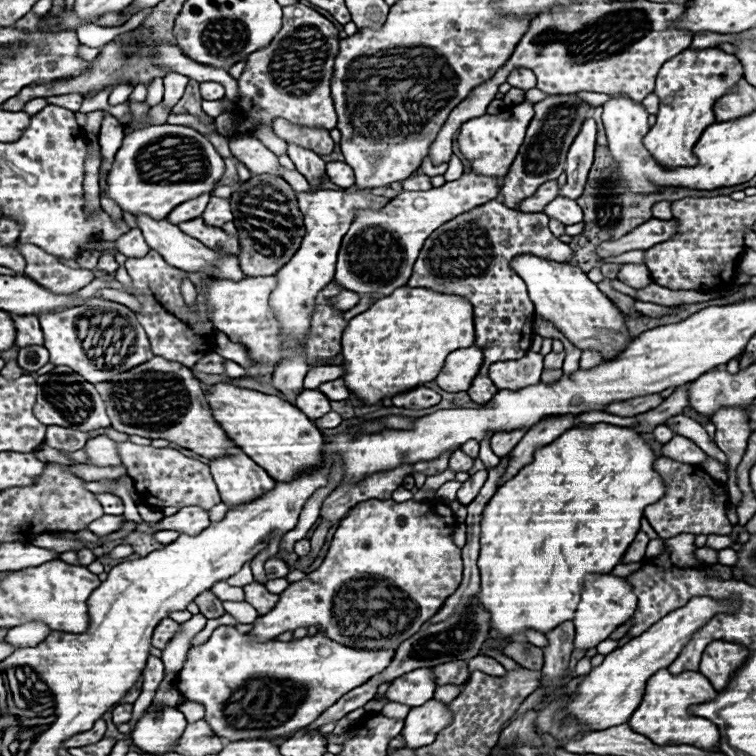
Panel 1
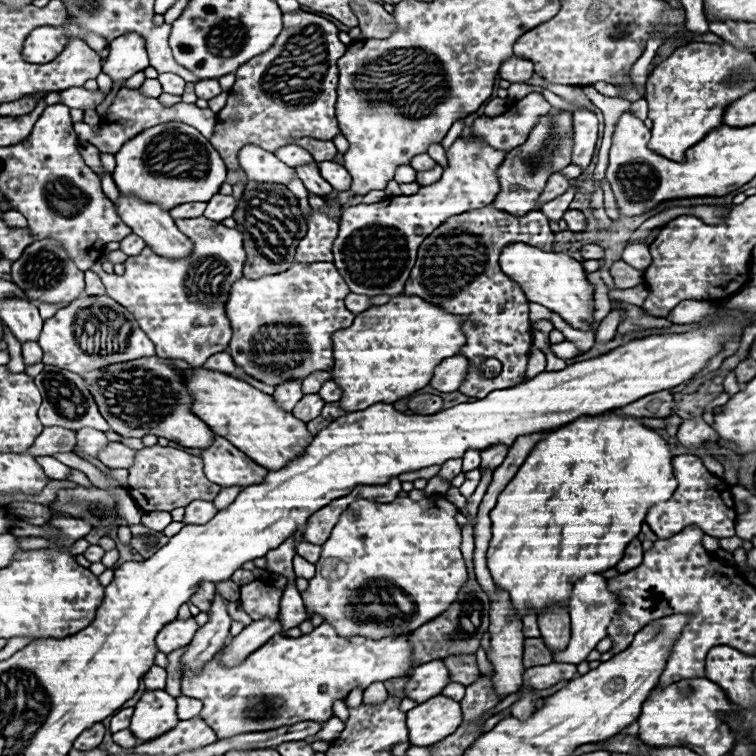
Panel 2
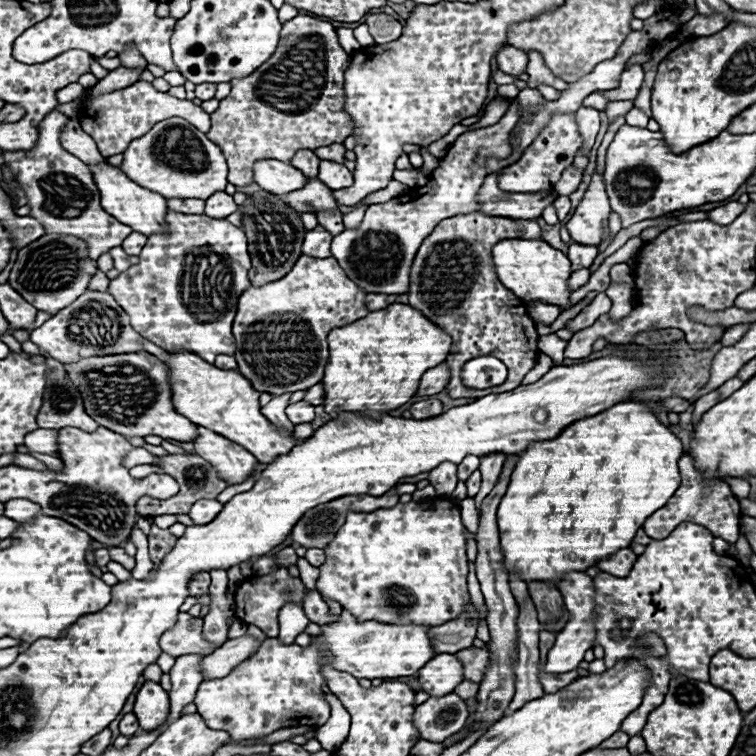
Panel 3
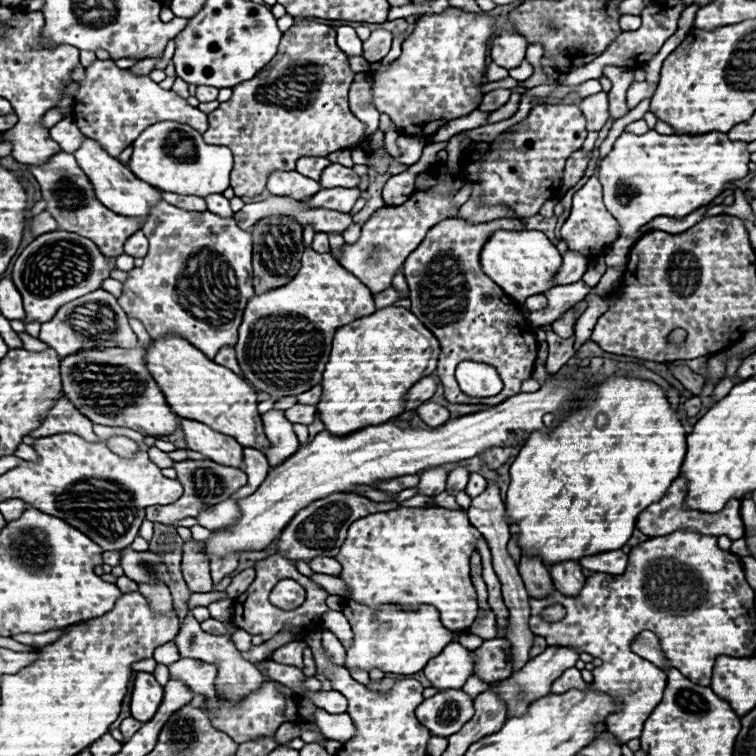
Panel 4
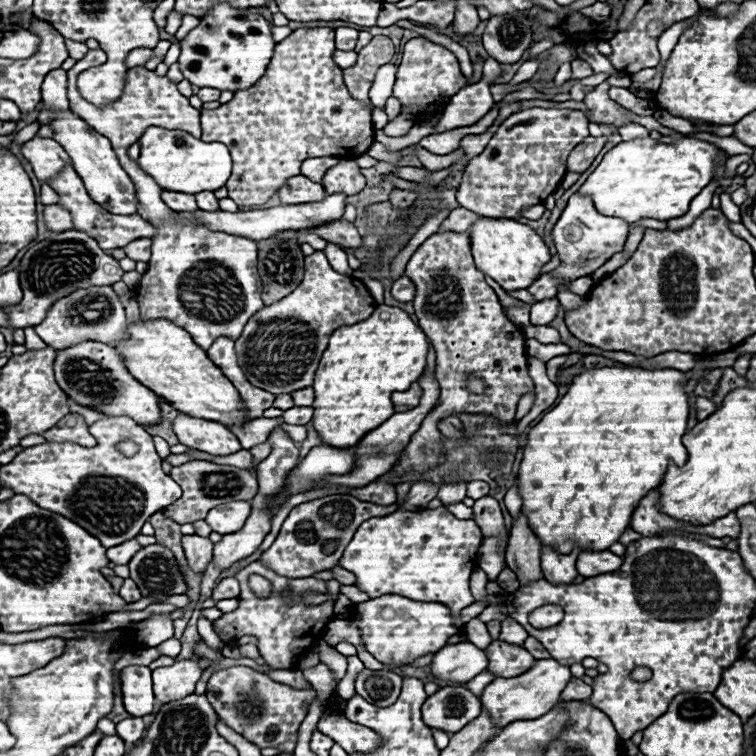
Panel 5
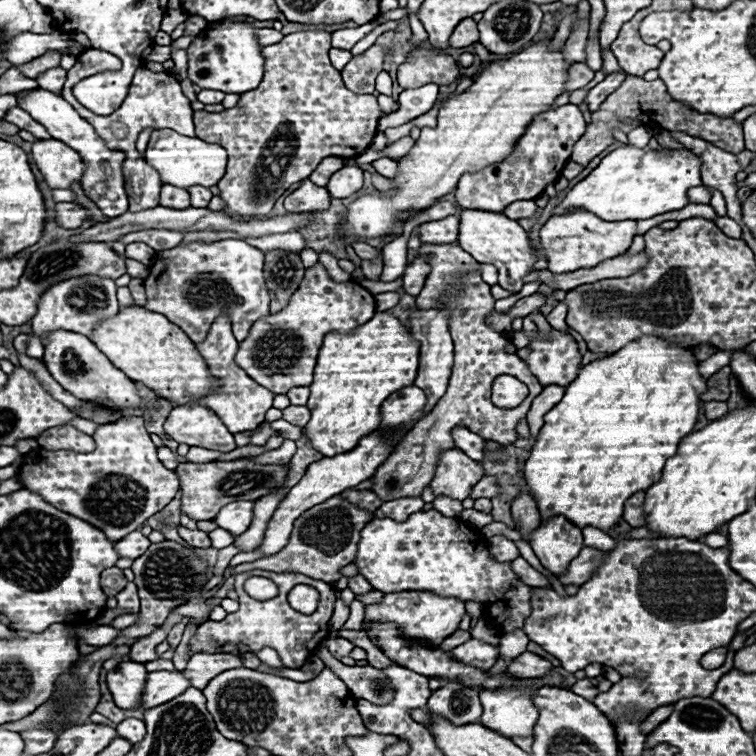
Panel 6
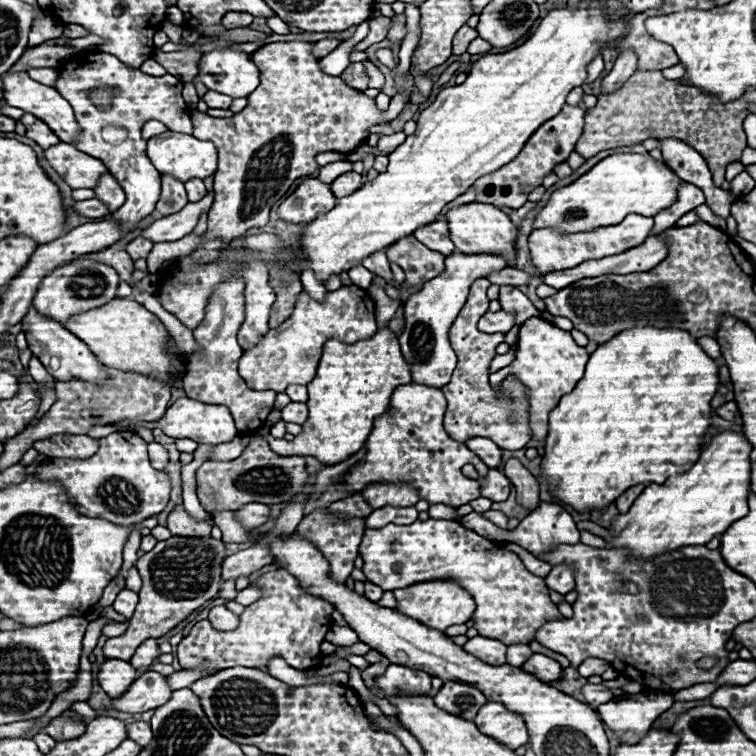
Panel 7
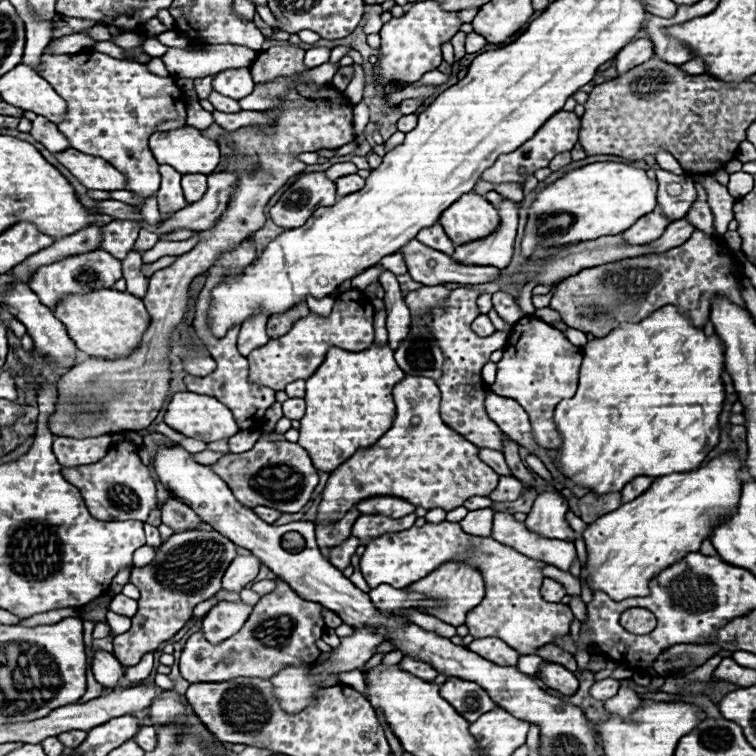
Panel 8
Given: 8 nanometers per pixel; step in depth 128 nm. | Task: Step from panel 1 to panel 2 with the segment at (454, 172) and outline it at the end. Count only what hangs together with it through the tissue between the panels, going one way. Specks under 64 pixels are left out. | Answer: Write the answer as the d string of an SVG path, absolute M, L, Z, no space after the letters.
M458 120L452 125L452 127L442 141L442 145L445 149L449 149L452 146L455 140L460 136L463 128L464 123L462 120Z

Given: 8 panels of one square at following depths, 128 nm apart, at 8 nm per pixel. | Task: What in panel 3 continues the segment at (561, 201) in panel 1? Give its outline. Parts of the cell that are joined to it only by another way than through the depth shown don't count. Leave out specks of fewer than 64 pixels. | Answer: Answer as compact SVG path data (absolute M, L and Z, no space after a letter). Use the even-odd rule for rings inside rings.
M600 172L592 175L592 184L588 192L584 194L580 206L572 214L572 218L566 222L566 228L574 242L578 244L598 244L602 238L602 230L608 224L610 204L605 192L603 177ZM574 230L574 234L572 234Z

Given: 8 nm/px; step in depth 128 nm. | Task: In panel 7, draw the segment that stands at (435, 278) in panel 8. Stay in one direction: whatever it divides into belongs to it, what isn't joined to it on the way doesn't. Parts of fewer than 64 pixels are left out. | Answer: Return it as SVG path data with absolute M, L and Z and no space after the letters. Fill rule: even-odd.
M416 238L398 240L386 250L388 260L396 262L406 272L408 286L424 286L444 270L444 256L422 246ZM504 268L504 270L498 270L494 274L490 274L490 282L492 284L512 284L512 286L526 286L530 284L532 276L524 270L516 270L516 268Z

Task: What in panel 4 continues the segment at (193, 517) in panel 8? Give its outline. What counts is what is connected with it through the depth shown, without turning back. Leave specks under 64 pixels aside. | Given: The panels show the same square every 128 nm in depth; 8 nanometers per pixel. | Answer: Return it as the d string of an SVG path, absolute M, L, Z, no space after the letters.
M186 540L184 542L184 554L182 554L182 574L186 580L186 586L192 592L210 592L212 580L210 580L210 568L208 558L202 558L198 554L198 540Z

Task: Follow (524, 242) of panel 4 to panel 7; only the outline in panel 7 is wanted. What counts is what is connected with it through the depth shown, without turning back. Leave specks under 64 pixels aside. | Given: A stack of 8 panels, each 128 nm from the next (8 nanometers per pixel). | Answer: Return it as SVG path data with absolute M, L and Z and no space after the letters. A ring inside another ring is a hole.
M480 202L462 204L462 206L452 208L446 214L446 220L448 220L448 226L450 226L450 238L452 238L458 252L462 252L462 254L494 254L494 256L502 256L506 260L506 268L512 268L516 264L518 228L496 206L482 206ZM502 284L498 300L500 300L502 310L514 313L516 325L521 325L528 318L532 318L532 316L540 316L540 310L528 300L528 296L522 294L514 286Z

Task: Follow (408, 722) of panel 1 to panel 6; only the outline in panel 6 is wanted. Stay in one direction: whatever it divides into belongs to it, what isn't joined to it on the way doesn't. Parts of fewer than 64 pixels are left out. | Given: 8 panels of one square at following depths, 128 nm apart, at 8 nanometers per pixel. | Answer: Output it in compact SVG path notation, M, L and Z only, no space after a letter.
M450 682L444 688L432 692L426 708L430 714L446 718L452 724L478 722L482 714L478 692L456 682Z

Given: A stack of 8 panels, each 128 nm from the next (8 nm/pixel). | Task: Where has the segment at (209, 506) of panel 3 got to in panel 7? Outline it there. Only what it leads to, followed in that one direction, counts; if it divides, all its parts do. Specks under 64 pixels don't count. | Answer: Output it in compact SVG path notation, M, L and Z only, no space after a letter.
M248 502L242 508L234 510L234 516L246 530L250 530L250 528L258 528L260 524L264 524L268 520L268 512L270 512L270 508L266 504Z

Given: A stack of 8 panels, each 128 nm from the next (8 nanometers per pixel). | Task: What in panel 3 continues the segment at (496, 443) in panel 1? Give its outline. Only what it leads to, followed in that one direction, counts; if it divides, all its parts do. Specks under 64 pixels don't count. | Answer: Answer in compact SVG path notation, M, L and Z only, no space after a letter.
M496 452L496 454L486 454L480 458L480 472L482 472L482 486L480 486L480 492L474 496L476 500L476 506L480 508L480 500L494 488L494 482L498 480L498 474L502 470L502 464L504 464L504 458L506 454L502 452Z

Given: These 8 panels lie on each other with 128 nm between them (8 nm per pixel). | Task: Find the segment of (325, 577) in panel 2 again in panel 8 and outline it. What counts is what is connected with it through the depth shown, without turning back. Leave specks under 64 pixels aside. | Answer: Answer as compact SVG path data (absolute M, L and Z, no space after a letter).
M444 520L440 524L424 524L420 528L412 526L402 532L388 532L372 538L364 548L360 572L370 588L378 584L406 588L446 562L460 562L478 568L486 584L486 594L484 600L466 616L468 632L474 638L502 638L520 654L534 654L534 650L540 646L550 644L552 638L568 634L574 620L566 604L550 604L542 598L542 568L546 564L526 558L524 554L518 554L514 548L504 546L494 538L470 536L456 522Z

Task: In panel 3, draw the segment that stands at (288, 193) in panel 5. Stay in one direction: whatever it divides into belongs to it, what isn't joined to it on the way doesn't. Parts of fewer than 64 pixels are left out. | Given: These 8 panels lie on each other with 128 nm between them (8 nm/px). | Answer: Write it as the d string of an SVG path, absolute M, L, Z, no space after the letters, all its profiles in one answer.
M272 158L256 160L252 166L252 176L260 188L270 190L272 194L278 194L278 196L300 190L306 180L300 174L300 170L294 170L290 164L272 160Z

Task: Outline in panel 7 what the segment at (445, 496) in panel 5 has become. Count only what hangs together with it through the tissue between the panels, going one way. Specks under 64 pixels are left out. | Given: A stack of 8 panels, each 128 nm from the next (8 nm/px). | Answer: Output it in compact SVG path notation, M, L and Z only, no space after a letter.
M432 504L428 514L430 514L430 518L452 518L452 520L456 520L456 508L444 506L444 504Z

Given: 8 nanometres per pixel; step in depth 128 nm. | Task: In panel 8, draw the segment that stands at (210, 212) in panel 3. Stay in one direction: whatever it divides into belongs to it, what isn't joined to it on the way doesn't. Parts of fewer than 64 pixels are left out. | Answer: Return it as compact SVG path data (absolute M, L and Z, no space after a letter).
M186 174L182 176L182 188L186 202L196 202L206 192L206 176L204 174Z

